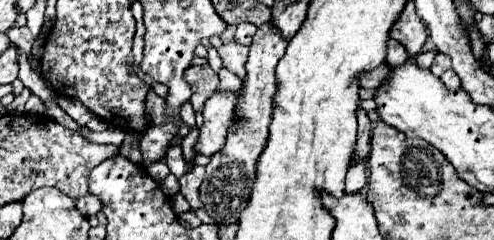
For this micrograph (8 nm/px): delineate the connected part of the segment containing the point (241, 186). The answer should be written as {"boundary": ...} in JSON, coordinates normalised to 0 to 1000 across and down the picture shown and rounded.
{"boundary":[[[536,92],[532,108],[520,117],[512,175],[508,175],[508,217],[504,250],[496,267],[500,283],[500,325],[492,342],[492,392],[488,392],[488,433],[484,433],[484,492],[488,508],[472,533],[472,550],[460,558],[455,608],[427,650],[427,675],[419,683],[419,725],[407,767],[407,833],[415,875],[435,908],[439,933],[472,933],[484,917],[484,892],[496,875],[508,783],[516,767],[516,692],[528,625],[536,617],[540,567],[545,567],[545,517],[553,483],[553,400],[561,383],[561,317],[557,317],[557,275],[577,225],[581,167],[569,150],[565,117],[553,108],[553,92]]]}

